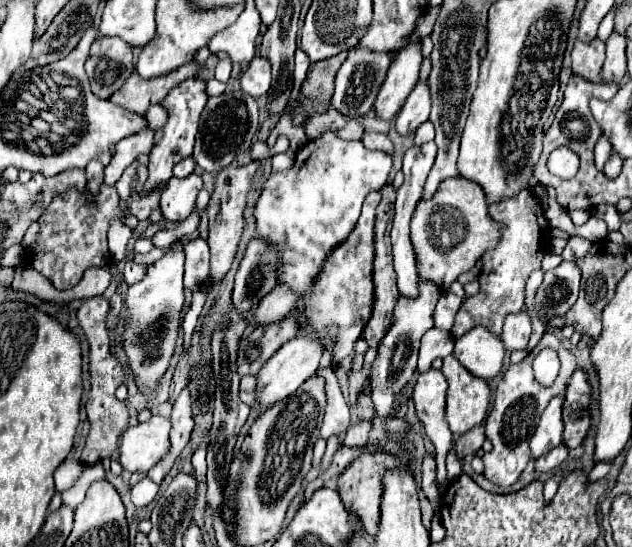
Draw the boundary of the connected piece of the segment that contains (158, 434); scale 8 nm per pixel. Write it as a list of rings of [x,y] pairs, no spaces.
[[[152,416],[144,424],[130,426],[120,438],[120,464],[128,472],[146,474],[162,454],[166,454],[170,436],[170,420]]]

